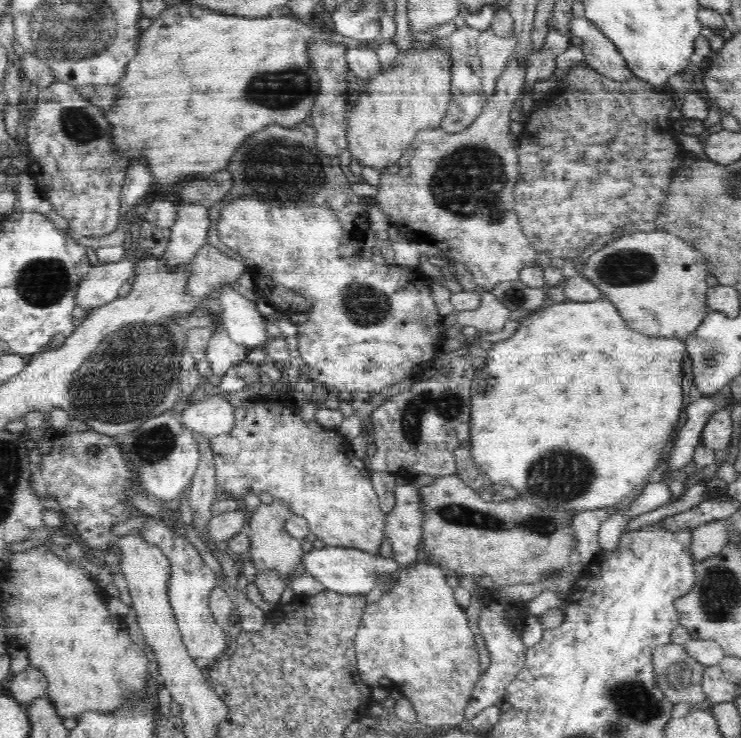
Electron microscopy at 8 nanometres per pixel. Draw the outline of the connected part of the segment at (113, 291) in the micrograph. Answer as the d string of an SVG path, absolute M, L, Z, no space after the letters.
M122 257L117 262L94 265L79 284L76 305L90 311L116 300L122 284L132 281L136 259Z

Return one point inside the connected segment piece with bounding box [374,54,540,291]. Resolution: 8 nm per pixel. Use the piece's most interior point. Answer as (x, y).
(456, 190)

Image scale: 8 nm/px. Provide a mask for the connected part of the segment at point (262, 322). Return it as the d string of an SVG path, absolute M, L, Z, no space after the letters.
M224 285L217 298L222 308L220 324L234 343L249 349L264 348L271 336L266 332L267 319L258 312L255 302L230 285Z

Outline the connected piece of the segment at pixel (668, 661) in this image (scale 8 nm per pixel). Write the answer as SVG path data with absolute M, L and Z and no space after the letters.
M664 644L655 648L652 655L657 687L665 698L674 704L689 702L690 711L711 706L702 688L702 678L707 666L694 660L684 645Z

